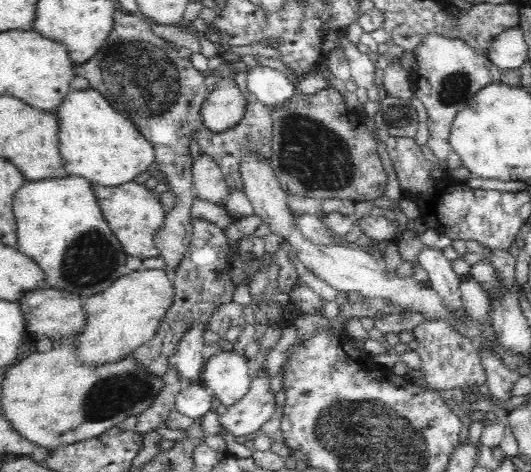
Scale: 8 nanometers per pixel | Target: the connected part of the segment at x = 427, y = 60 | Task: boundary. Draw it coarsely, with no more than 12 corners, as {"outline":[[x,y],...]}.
{"outline":[[458,36],[421,38],[415,96],[428,147],[447,170],[453,118],[480,89],[500,83],[486,53]]}

